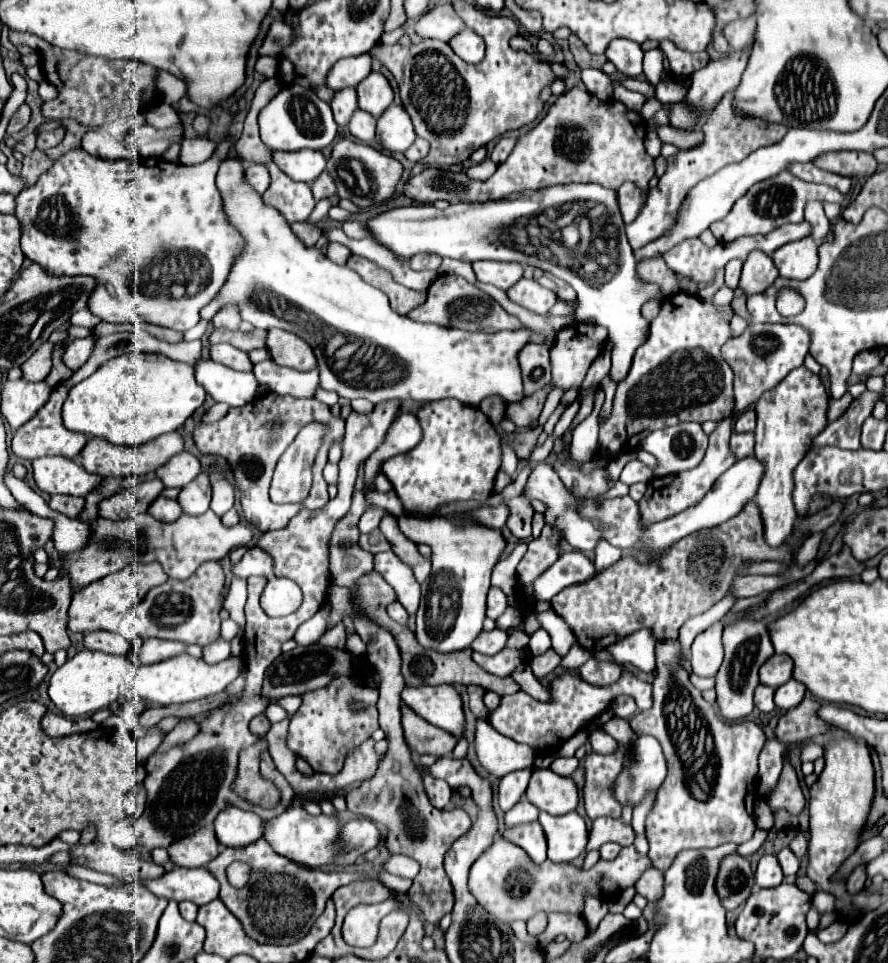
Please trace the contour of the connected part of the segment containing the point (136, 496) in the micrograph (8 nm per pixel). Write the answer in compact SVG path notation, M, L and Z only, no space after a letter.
M160 478L142 480L140 484L102 500L100 516L110 520L128 520L136 514L144 514L150 508L150 504L162 494L162 490L164 484Z

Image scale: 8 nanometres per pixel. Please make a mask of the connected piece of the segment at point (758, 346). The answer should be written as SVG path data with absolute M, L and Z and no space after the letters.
M750 324L742 336L728 340L722 346L722 356L726 356L726 362L734 370L734 414L748 408L762 392L774 388L792 368L802 366L810 352L810 340L810 332L794 324Z

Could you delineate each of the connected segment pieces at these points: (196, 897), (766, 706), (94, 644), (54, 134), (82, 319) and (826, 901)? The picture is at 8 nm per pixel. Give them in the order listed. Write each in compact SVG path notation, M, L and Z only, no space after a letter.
M174 866L170 872L156 880L144 882L150 892L168 900L190 900L198 906L204 906L218 898L220 884L206 868L180 868Z
M758 684L756 686L756 692L754 692L754 704L758 710L762 712L770 712L774 710L774 688L770 686L764 686L764 684Z
M106 630L86 634L84 646L88 650L100 650L106 654L130 654L132 652L132 644L124 636L114 634L114 632L106 632Z
M60 126L60 128L56 128L56 130L52 130L52 132L40 132L38 134L38 140L36 140L36 148L38 150L46 150L46 148L52 148L52 146L56 146L62 138L64 138L64 128Z
M80 310L80 312L76 312L74 316L72 316L72 324L78 324L78 326L86 326L86 328L92 328L94 324L98 324L100 322L100 318L98 316L94 316L92 312L88 312L88 310Z
M820 892L816 898L814 898L814 904L818 906L818 908L826 908L826 912L836 912L836 898L832 896L832 894L828 894L828 892Z

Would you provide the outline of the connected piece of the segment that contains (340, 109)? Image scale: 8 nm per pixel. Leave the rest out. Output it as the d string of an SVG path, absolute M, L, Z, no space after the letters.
M346 88L342 92L338 92L338 96L334 96L334 104L332 112L334 112L334 120L338 126L346 126L354 114L354 110L358 108L358 98L356 98L356 90L354 88Z

